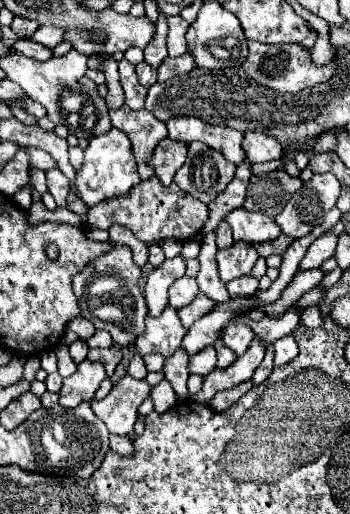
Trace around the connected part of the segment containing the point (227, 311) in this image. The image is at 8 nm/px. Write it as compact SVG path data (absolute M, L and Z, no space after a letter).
M233 298L229 302L223 302L223 304L217 304L217 308L203 316L201 320L197 320L189 332L185 334L183 342L181 342L181 348L193 356L197 352L201 352L205 346L213 344L217 338L219 338L219 330L235 316L239 316L239 310L243 310L245 306L249 306L251 298Z

